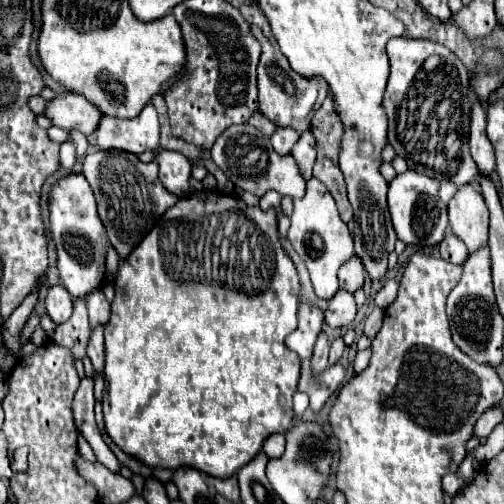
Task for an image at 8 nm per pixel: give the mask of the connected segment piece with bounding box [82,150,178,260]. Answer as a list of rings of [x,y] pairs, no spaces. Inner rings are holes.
[[[104,150],[92,152],[84,158],[82,174],[92,186],[92,192],[98,202],[98,214],[106,226],[110,244],[118,250],[120,258],[124,260],[136,244],[150,232],[156,220],[176,204],[178,196],[168,192],[158,180],[158,164],[156,162],[142,162],[136,154],[124,150]]]

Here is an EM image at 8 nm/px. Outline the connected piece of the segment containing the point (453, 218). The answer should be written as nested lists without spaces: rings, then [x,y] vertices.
[[[464,184],[456,190],[452,200],[448,202],[448,220],[450,220],[452,232],[468,246],[470,252],[478,250],[480,246],[486,244],[486,240],[488,240],[488,210],[486,210],[482,194],[476,190],[474,184]]]

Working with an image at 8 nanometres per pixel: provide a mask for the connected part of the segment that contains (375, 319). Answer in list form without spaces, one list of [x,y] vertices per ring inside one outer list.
[[[374,308],[374,310],[370,312],[370,316],[366,318],[364,334],[366,334],[366,338],[368,338],[368,340],[374,340],[376,332],[378,332],[378,330],[380,330],[380,326],[382,326],[382,318],[384,318],[384,310],[380,310],[380,308]]]

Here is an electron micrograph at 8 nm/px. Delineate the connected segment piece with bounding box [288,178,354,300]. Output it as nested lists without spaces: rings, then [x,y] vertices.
[[[314,178],[306,182],[304,198],[294,200],[294,214],[290,216],[288,240],[306,264],[316,296],[330,300],[338,290],[338,268],[354,254],[354,240],[348,226],[338,216],[334,198],[324,188],[324,184]]]

